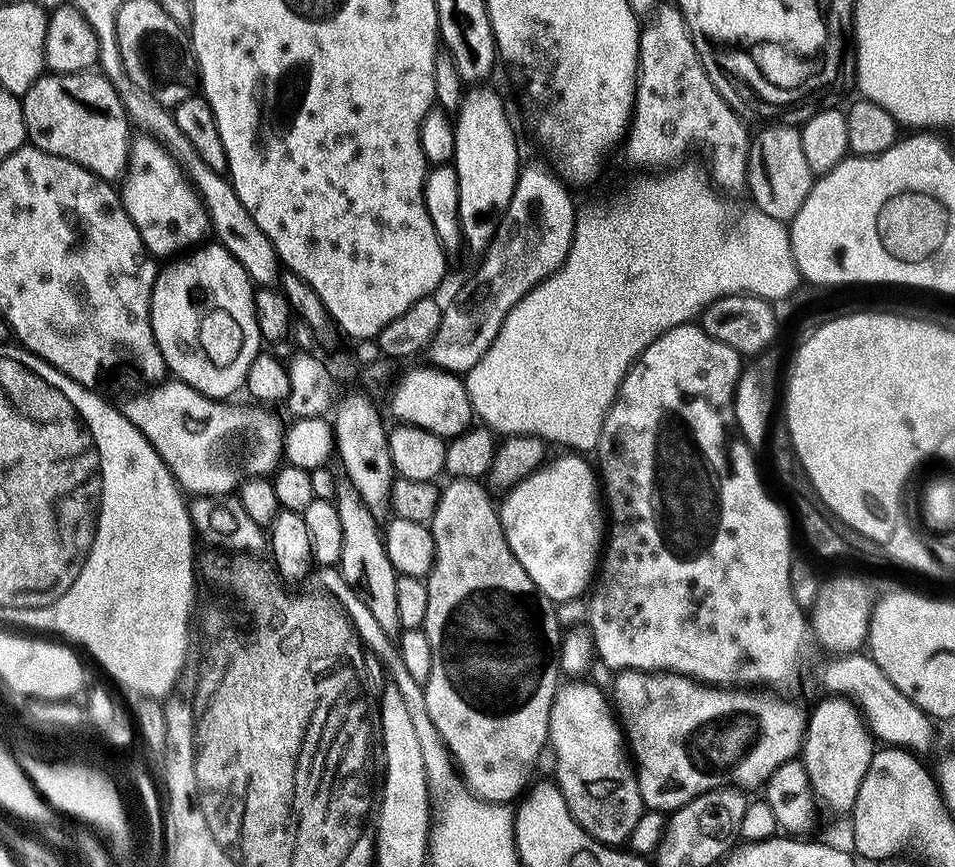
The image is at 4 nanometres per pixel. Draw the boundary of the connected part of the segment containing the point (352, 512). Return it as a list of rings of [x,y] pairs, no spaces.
[[[346,478],[337,479],[334,503],[338,510],[338,519],[342,521],[342,554],[338,565],[340,577],[352,587],[358,598],[362,598],[362,602],[366,602],[366,610],[374,614],[384,633],[389,638],[399,637],[402,629],[398,622],[398,573],[384,548],[381,525],[376,525],[379,524],[378,517],[368,509],[358,490],[354,490],[354,486]]]

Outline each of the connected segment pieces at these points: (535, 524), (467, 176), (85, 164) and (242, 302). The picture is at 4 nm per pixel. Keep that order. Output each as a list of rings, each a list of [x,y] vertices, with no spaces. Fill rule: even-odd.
[[[580,454],[560,455],[564,456],[549,459],[524,480],[518,481],[506,492],[505,500],[498,504],[500,525],[514,558],[518,558],[522,570],[530,574],[530,582],[554,602],[580,600],[591,589],[606,540],[606,512],[593,465],[591,468]]]
[[[472,86],[464,93],[464,101],[455,117],[456,133],[454,134],[454,167],[458,174],[458,218],[463,243],[476,254],[483,253],[488,247],[496,227],[508,209],[510,198],[514,194],[514,186],[520,177],[522,159],[520,148],[516,145],[516,136],[512,133],[512,124],[508,121],[508,112],[504,109],[504,100],[489,86]]]
[[[89,70],[45,74],[32,83],[22,103],[31,147],[66,158],[109,182],[119,181],[127,172],[128,151],[134,132],[120,91],[104,77],[103,72]]]
[[[218,242],[211,243],[205,243],[173,259],[169,268],[161,267],[157,271],[152,287],[152,329],[167,371],[175,379],[182,384],[189,384],[203,396],[228,398],[231,392],[239,393],[243,389],[246,370],[250,370],[250,362],[254,362],[254,358],[261,352],[262,341],[256,321],[252,281],[248,279],[242,265],[230,254],[230,250]]]

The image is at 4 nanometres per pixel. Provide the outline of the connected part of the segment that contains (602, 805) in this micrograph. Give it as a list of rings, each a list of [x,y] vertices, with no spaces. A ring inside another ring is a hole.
[[[584,682],[561,683],[560,687],[556,689],[555,698],[552,699],[550,722],[548,723],[548,739],[550,741],[550,752],[552,748],[553,754],[556,755],[556,776],[554,775],[554,782],[559,786],[560,793],[566,798],[566,806],[570,810],[572,817],[574,817],[591,836],[599,840],[602,844],[620,846],[627,841],[628,835],[634,830],[634,826],[638,826],[638,818],[646,809],[640,797],[640,787],[636,781],[636,769],[633,761],[630,759],[629,753],[626,751],[626,737],[621,725],[618,723],[617,717],[614,715],[614,708],[610,703],[609,697],[591,682],[585,682],[585,684],[580,683]]]

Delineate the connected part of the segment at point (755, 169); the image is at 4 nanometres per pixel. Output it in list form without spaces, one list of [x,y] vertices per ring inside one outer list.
[[[775,122],[764,126],[760,133],[751,137],[748,145],[748,183],[746,192],[752,195],[751,203],[770,218],[790,222],[802,210],[802,202],[810,194],[814,174],[806,153],[802,150],[800,128]]]

